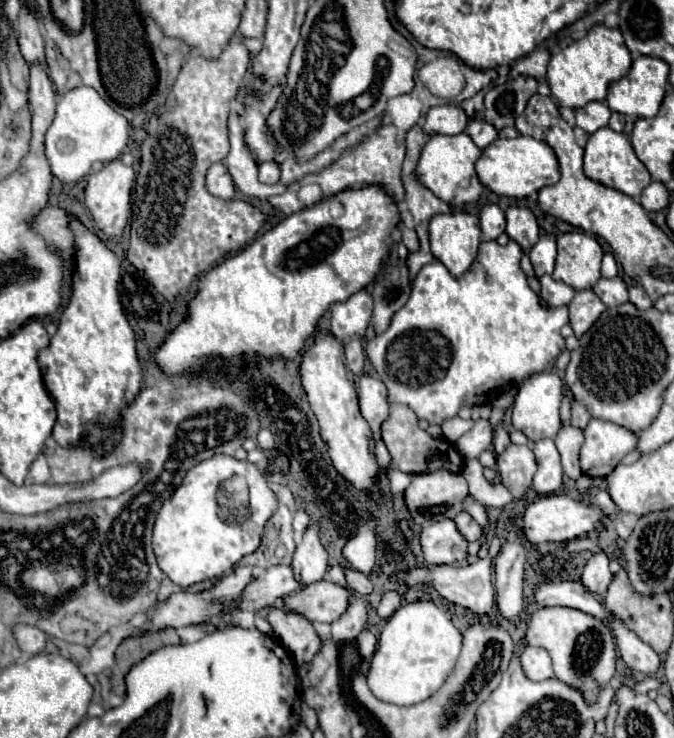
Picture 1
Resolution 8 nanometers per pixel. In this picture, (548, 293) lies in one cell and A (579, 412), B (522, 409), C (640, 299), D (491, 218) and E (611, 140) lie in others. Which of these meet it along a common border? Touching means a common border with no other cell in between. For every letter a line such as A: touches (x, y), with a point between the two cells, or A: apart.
A: apart
B: apart
C: apart
D: apart
E: apart

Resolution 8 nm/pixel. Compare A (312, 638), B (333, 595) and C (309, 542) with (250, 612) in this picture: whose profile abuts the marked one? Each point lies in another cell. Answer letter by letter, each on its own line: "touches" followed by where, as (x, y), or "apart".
A: touches (267, 619)
B: touches (294, 592)
C: touches (295, 578)

